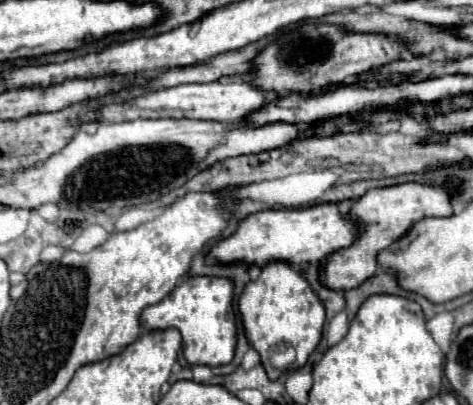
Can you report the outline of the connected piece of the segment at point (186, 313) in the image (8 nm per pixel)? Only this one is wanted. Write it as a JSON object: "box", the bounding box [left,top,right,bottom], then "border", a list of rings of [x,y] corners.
{"box":[143,277,235,369],"border":[[[185,277],[159,305],[151,305],[143,309],[143,329],[155,331],[155,329],[179,329],[183,337],[183,357],[187,365],[193,369],[197,365],[217,367],[227,365],[233,359],[235,353],[235,313],[233,313],[233,283],[225,277]]]}

